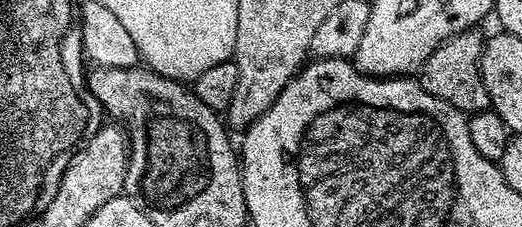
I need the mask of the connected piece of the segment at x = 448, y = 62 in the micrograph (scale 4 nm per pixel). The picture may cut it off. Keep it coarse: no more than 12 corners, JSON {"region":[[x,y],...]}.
{"region":[[484,36],[445,40],[420,69],[422,89],[473,114],[487,111]]}

